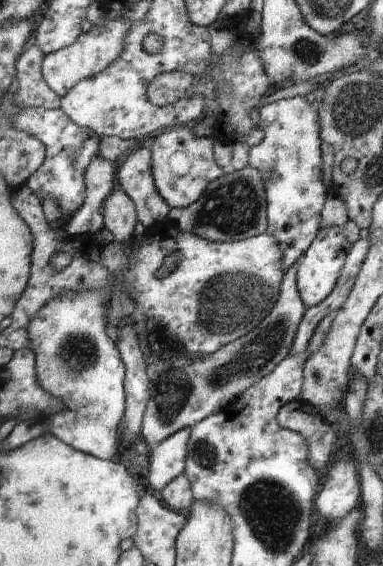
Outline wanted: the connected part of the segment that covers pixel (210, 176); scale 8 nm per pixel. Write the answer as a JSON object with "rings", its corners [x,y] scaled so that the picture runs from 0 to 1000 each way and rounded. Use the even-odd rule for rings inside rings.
{"rings":[[[480,223],[436,228],[431,235],[379,249],[397,270],[394,299],[407,334],[446,367],[496,366],[522,352],[522,345],[554,320],[585,313],[598,304],[564,288],[556,276],[556,251],[556,244],[517,242]]]}

